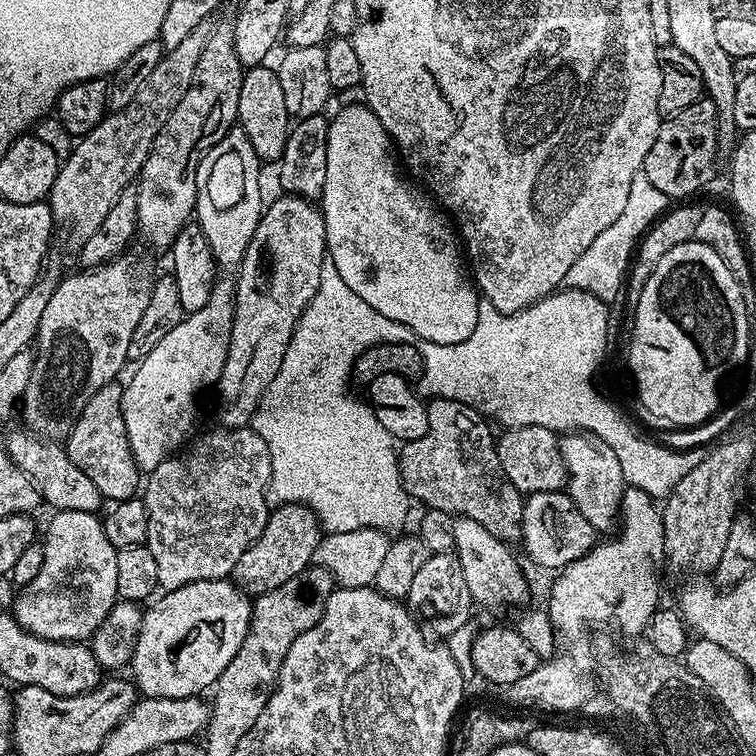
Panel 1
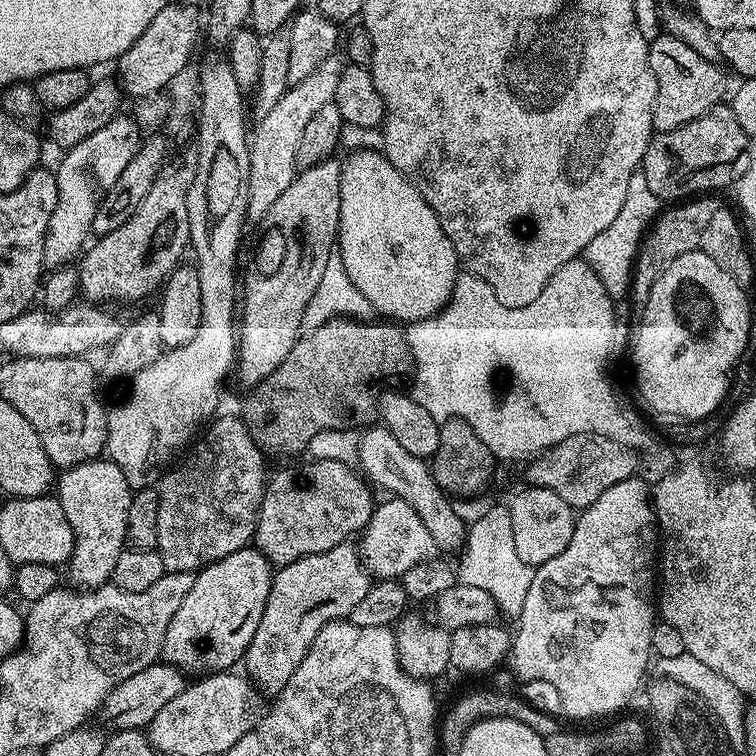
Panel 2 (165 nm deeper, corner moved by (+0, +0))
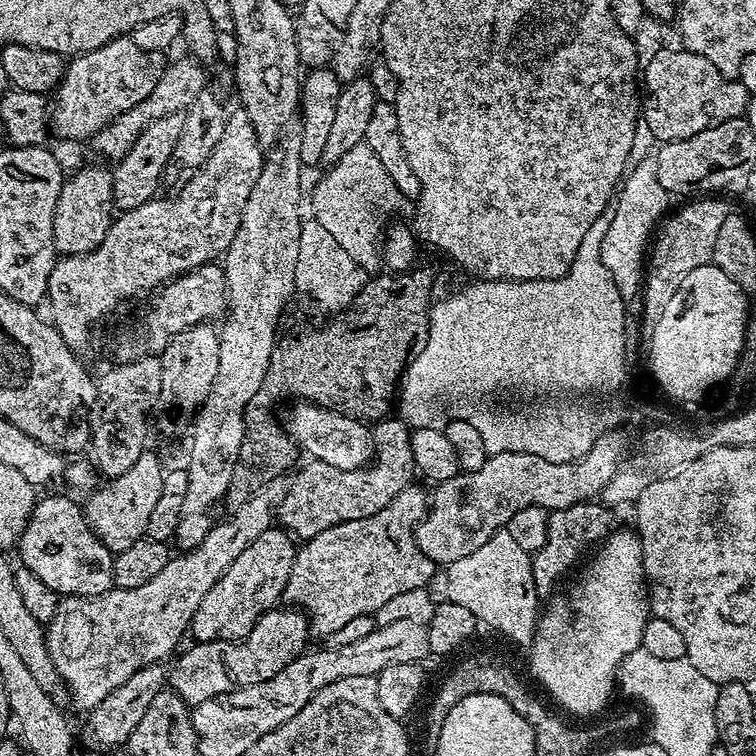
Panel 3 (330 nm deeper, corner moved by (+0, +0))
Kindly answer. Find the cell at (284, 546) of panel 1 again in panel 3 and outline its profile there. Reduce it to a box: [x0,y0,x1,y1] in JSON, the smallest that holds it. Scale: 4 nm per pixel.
[278,418,417,542]

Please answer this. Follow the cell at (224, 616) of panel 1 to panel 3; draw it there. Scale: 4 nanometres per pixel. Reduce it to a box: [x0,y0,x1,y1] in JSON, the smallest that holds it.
[191,526,297,642]

